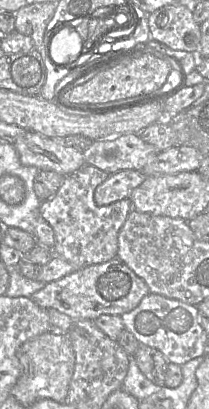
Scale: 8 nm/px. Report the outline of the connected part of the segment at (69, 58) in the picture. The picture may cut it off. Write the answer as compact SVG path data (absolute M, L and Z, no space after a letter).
M73 26L61 27L51 38L49 55L58 65L77 61L83 47L82 39Z

